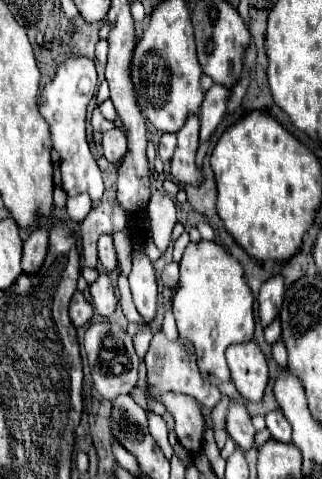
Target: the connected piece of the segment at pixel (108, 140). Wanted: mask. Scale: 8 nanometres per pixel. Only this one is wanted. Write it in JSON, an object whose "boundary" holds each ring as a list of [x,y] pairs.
{"boundary":[[[115,127],[107,133],[103,133],[103,155],[107,157],[109,163],[119,163],[127,153],[127,137],[125,131]]]}

